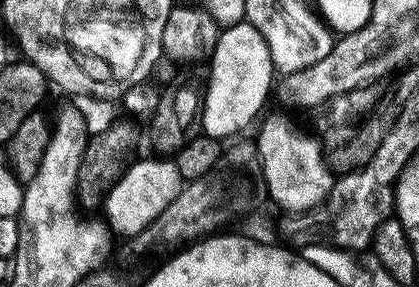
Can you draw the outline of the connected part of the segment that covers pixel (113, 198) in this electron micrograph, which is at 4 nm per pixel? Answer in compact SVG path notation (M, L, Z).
M155 160L131 164L104 197L105 220L115 234L123 233L123 238L133 238L144 232L184 188L184 180L173 160Z

